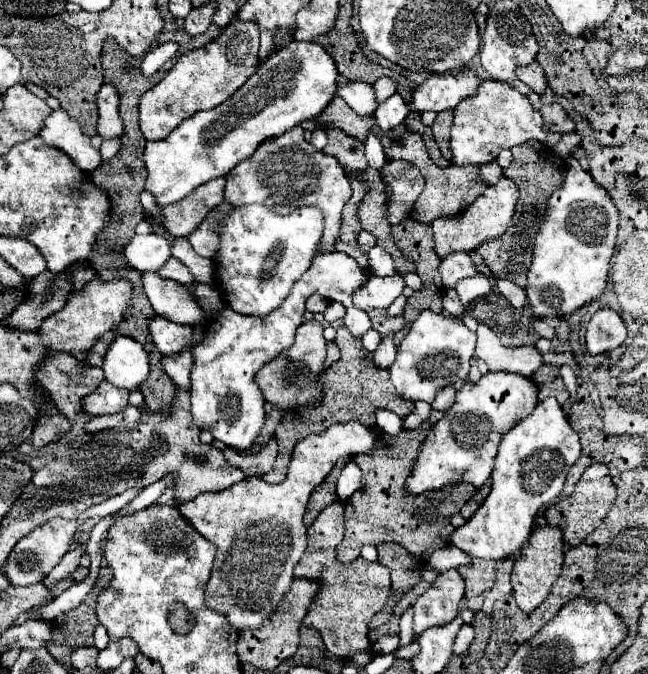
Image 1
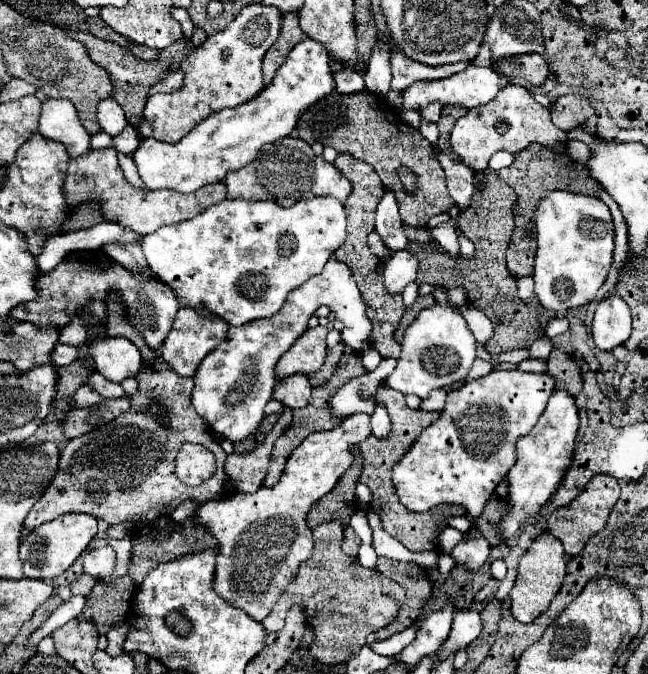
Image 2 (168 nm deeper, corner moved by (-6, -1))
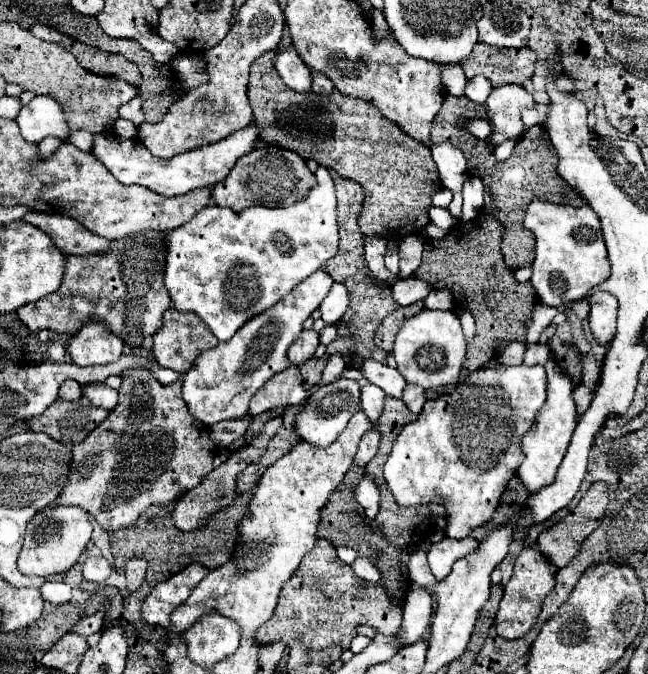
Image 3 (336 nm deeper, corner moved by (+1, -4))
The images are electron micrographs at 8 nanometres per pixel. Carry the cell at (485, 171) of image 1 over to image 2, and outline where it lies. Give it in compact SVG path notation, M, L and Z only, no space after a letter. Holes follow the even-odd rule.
M486 170L476 174L476 182L484 180L484 190L474 192L472 206L460 214L460 230L474 242L476 250L472 258L450 256L438 242L426 244L426 246L414 246L410 244L408 250L412 250L418 260L418 284L436 284L450 288L450 282L458 282L468 294L468 302L492 320L494 334L486 342L486 350L490 354L510 352L522 346L530 346L526 342L534 342L544 336L544 326L550 318L556 316L556 312L542 308L540 300L532 296L530 300L520 300L516 294L516 278L506 268L506 248L510 244L510 236L514 230L514 214L512 206L516 202L516 194L512 188L508 188L506 182L502 182L496 172Z

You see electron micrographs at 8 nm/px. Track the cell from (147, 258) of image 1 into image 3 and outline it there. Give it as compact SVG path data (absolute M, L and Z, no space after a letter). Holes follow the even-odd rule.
M319 165L315 191L291 207L247 207L239 213L209 205L185 225L165 233L165 287L173 307L197 313L219 341L227 341L255 315L271 309L305 277L325 267L339 249L337 199L329 169Z

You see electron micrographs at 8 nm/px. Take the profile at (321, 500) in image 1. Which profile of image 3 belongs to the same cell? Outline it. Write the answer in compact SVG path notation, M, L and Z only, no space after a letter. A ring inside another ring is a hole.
M353 465L353 467L345 473L345 477L343 477L343 481L339 483L337 491L333 491L333 495L331 495L329 501L327 501L327 505L321 509L317 535L319 535L319 537L325 537L325 539L329 537L335 547L341 547L341 545L343 545L343 547L355 549L355 551L359 553L359 557L369 559L369 561L379 569L379 573L381 573L381 577L383 577L383 583L385 583L385 589L391 591L391 595L395 595L395 597L405 597L407 591L409 591L409 585L411 585L409 573L407 573L409 553L405 553L405 551L401 551L401 549L397 549L397 547L385 543L385 539L383 539L381 531L377 529L375 521L373 521L373 519L369 521L367 515L365 515L365 513L361 511L361 507L357 505L357 501L353 499L353 489L355 489L355 485L359 485L359 481L363 479L363 471L365 471L363 467Z

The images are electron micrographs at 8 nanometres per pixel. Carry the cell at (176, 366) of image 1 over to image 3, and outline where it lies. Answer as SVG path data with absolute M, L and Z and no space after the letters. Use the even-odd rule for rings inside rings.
M169 309L163 315L163 327L153 335L153 355L159 361L159 365L179 371L179 373L187 373L189 367L193 365L193 361L197 359L197 355L201 351L213 349L219 343L219 339L209 331L209 327L197 319L197 315L193 313L179 313L177 309Z

